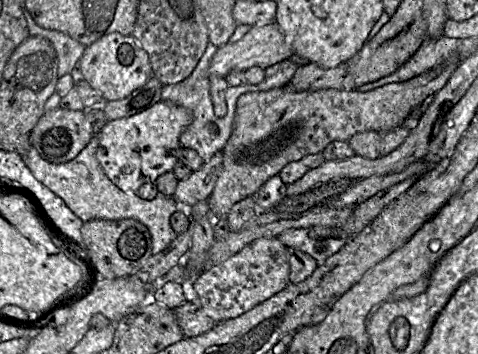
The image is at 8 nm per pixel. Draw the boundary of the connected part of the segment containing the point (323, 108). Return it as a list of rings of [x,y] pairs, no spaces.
[[[450,60],[408,81],[387,84],[367,92],[342,89],[298,92],[286,85],[268,91],[247,92],[240,95],[236,104],[232,133],[222,149],[222,172],[207,199],[212,218],[226,217],[234,204],[253,196],[265,182],[279,174],[287,164],[308,155],[322,153],[333,141],[348,141],[353,135],[364,131],[384,134],[402,127],[413,110],[424,105],[446,85],[458,65],[457,61]]]

